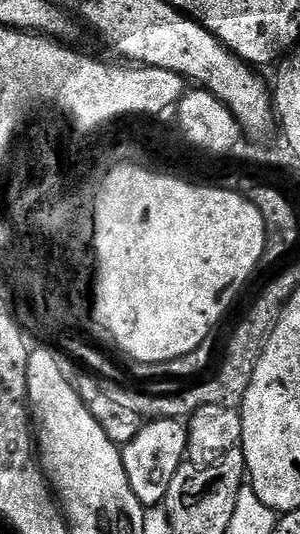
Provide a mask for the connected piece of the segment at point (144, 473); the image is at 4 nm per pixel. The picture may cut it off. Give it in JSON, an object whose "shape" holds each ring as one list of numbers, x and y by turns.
{"shape":[[149,419,141,427,138,435,130,443,123,445,126,478,130,478,130,490,134,490,140,504,163,505,166,494,170,490,170,482,174,482,174,474,178,474,180,465,185,463,187,440,188,430,183,419]]}

